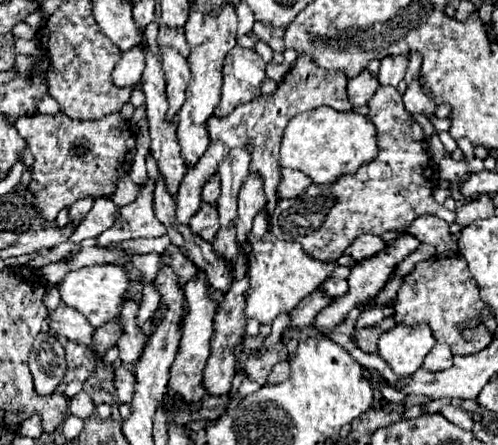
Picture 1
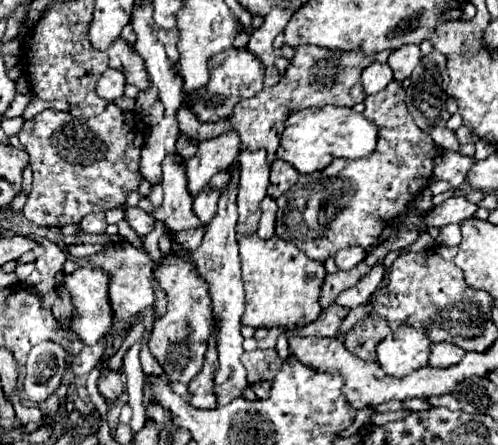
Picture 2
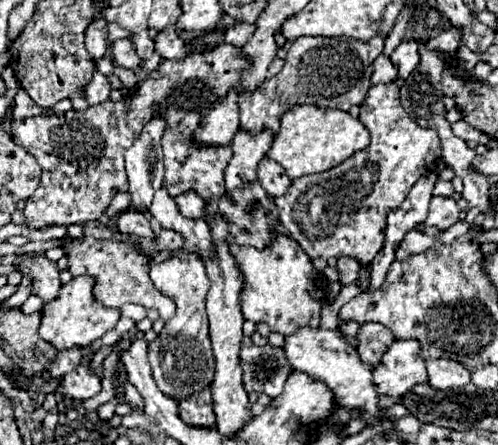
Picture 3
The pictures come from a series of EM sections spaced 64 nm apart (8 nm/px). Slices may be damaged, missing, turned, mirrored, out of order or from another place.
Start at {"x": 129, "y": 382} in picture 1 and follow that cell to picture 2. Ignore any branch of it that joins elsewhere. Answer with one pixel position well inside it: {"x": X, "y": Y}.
{"x": 112, "y": 386}

